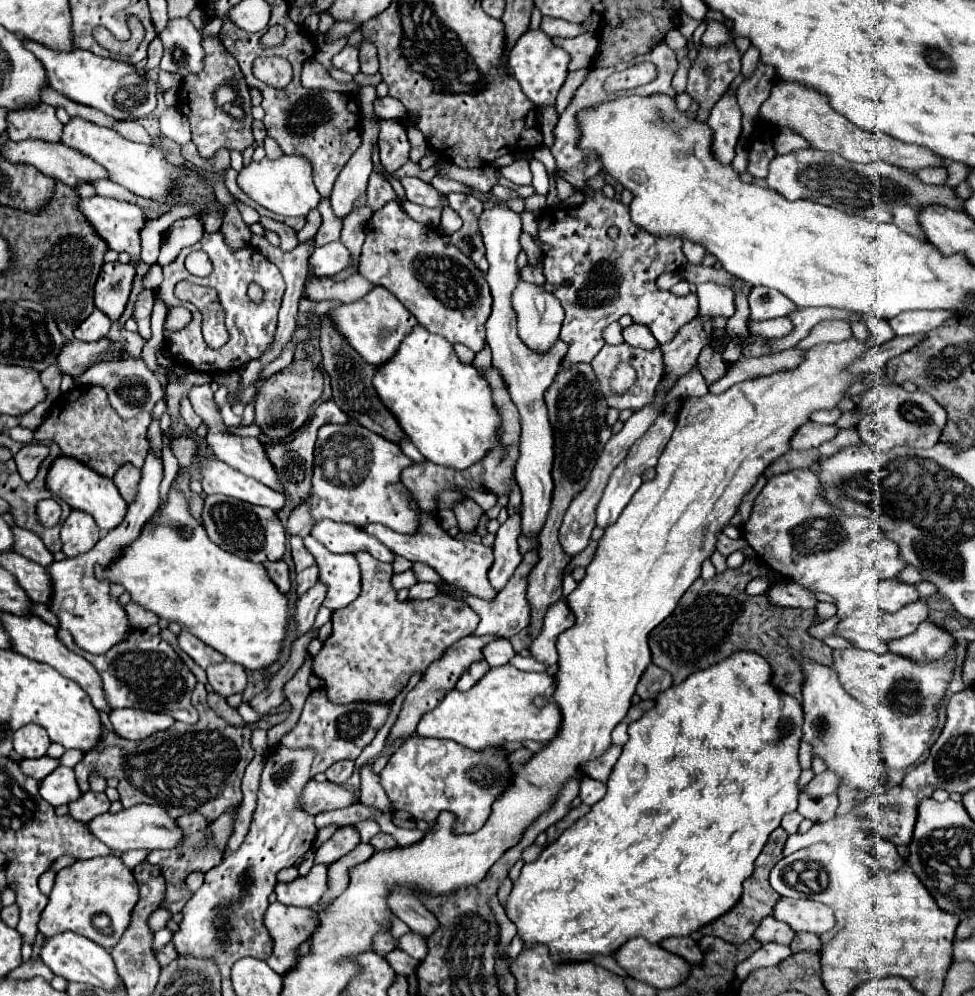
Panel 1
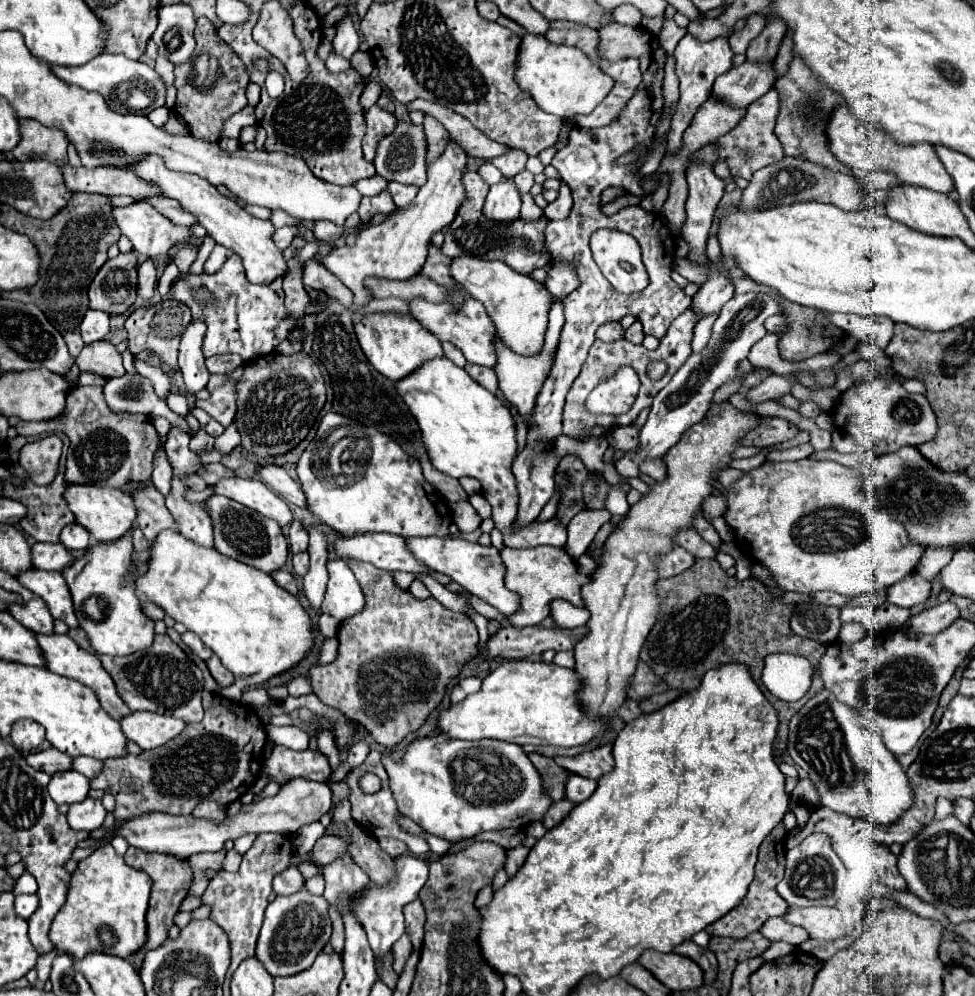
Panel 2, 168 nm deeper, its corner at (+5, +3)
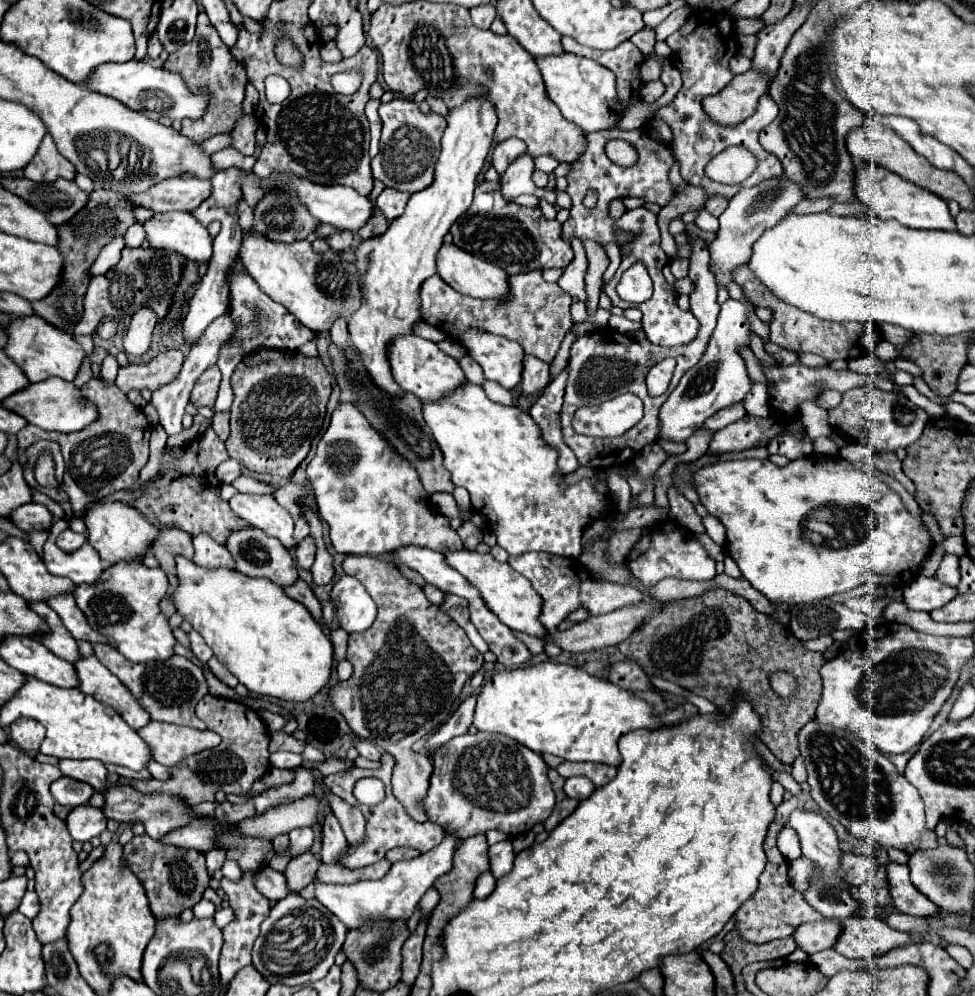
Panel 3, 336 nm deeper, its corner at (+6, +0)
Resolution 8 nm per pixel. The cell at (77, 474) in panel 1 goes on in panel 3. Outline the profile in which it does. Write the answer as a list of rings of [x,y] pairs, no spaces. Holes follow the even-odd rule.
[[[121,501],[89,503],[83,521],[87,527],[87,541],[107,565],[113,565],[117,561],[139,561],[157,537],[157,527],[153,527],[135,507]]]

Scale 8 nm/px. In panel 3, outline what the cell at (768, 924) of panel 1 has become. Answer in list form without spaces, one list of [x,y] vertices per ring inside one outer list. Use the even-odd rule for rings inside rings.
[[[825,919],[817,923],[803,923],[801,927],[797,927],[797,931],[793,931],[791,937],[795,939],[799,949],[813,955],[817,951],[833,947],[837,935],[839,935],[839,925],[831,919]]]

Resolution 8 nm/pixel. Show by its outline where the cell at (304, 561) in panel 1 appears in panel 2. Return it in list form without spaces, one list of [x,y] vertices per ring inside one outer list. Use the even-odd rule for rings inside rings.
[[[296,518],[290,524],[290,536],[288,536],[288,540],[290,540],[290,548],[292,548],[294,554],[298,554],[298,552],[302,552],[302,550],[308,548],[308,532],[304,530],[302,522],[296,520]]]

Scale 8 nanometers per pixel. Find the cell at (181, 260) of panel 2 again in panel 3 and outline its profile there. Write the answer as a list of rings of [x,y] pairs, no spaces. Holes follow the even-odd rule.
[[[231,271],[229,273],[229,293],[231,293],[229,315],[235,323],[235,331],[233,331],[231,339],[239,341],[243,355],[249,355],[259,349],[295,351],[299,345],[315,339],[315,331],[307,329],[301,323],[297,325],[295,315],[291,315],[281,303],[271,301],[245,271]]]

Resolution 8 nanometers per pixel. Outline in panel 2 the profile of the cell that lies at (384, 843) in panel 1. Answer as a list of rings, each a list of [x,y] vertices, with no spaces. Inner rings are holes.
[[[380,838],[378,842],[380,842],[382,850],[386,854],[390,854],[392,858],[398,858],[402,854],[408,854],[408,846],[402,840],[396,840],[396,838]]]

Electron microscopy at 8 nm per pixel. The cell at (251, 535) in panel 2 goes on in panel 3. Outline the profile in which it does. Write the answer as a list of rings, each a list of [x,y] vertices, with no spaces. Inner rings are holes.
[[[247,527],[247,529],[235,531],[225,541],[225,547],[229,549],[229,553],[233,555],[233,559],[237,561],[235,569],[239,573],[245,573],[249,577],[267,577],[267,579],[271,579],[273,583],[277,583],[281,587],[291,585],[297,579],[297,567],[295,567],[293,557],[289,555],[289,551],[281,545],[281,541],[265,535],[257,527]]]

